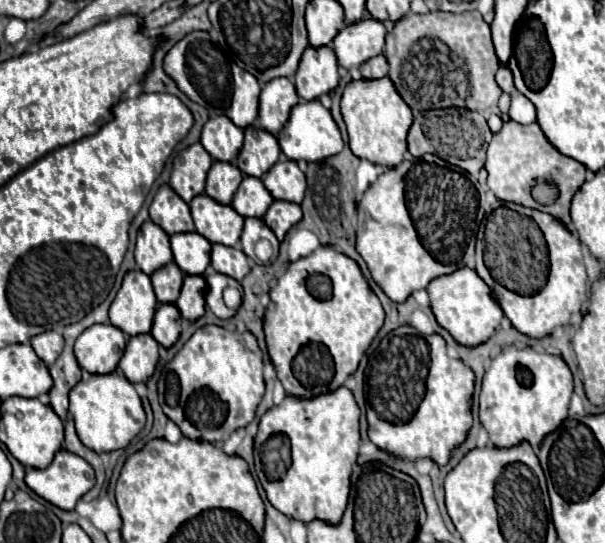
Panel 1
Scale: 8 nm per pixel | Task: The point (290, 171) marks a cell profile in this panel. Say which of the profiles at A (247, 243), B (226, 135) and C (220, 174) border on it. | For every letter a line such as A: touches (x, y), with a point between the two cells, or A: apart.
A: apart
B: apart
C: apart

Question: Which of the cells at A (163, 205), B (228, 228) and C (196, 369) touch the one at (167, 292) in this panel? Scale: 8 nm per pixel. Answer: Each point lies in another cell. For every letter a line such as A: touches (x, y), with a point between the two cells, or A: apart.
A: apart
B: apart
C: apart

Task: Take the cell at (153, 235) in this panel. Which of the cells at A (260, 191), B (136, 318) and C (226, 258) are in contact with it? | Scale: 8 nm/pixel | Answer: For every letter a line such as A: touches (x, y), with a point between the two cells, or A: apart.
A: apart
B: touches (143, 272)
C: apart

